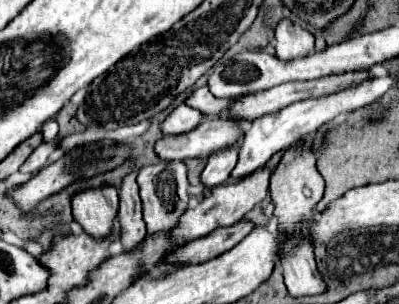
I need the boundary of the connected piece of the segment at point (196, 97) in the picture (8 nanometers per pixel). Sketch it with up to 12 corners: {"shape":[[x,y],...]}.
{"shape":[[200,87],[184,103],[210,117],[220,117],[234,103],[216,99]]}

